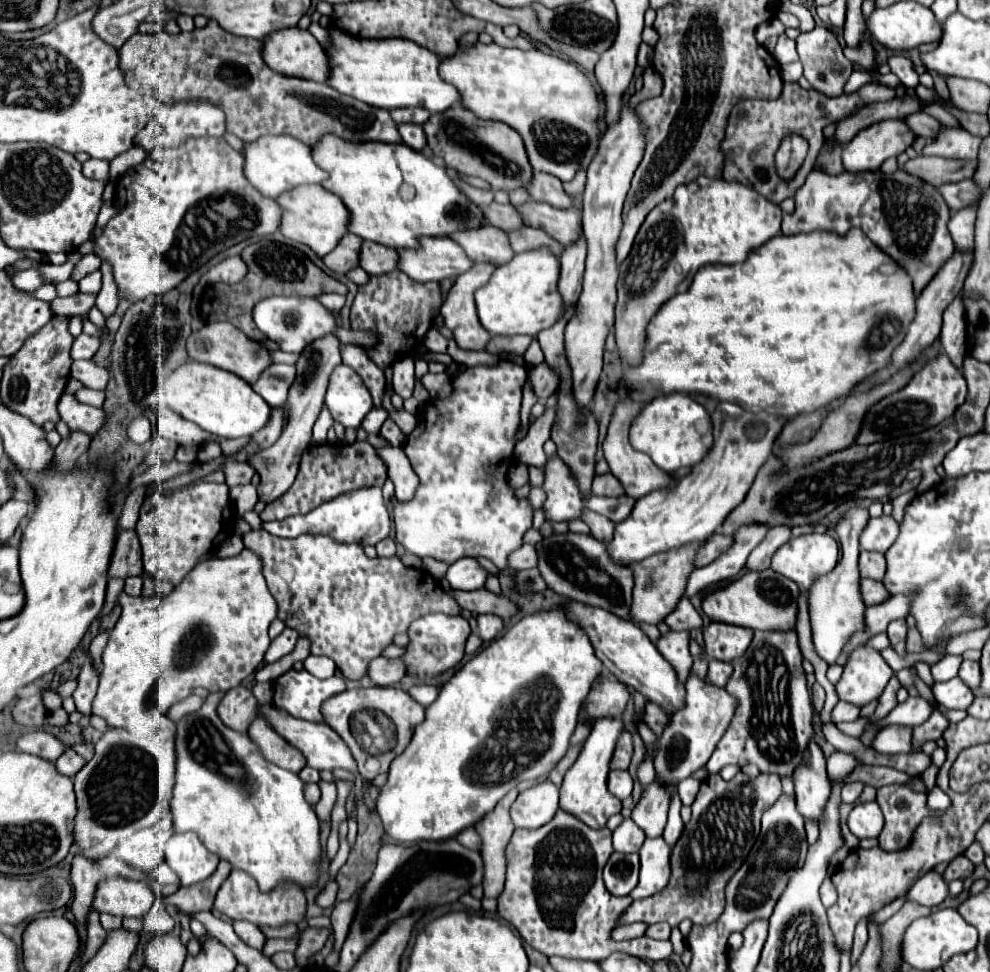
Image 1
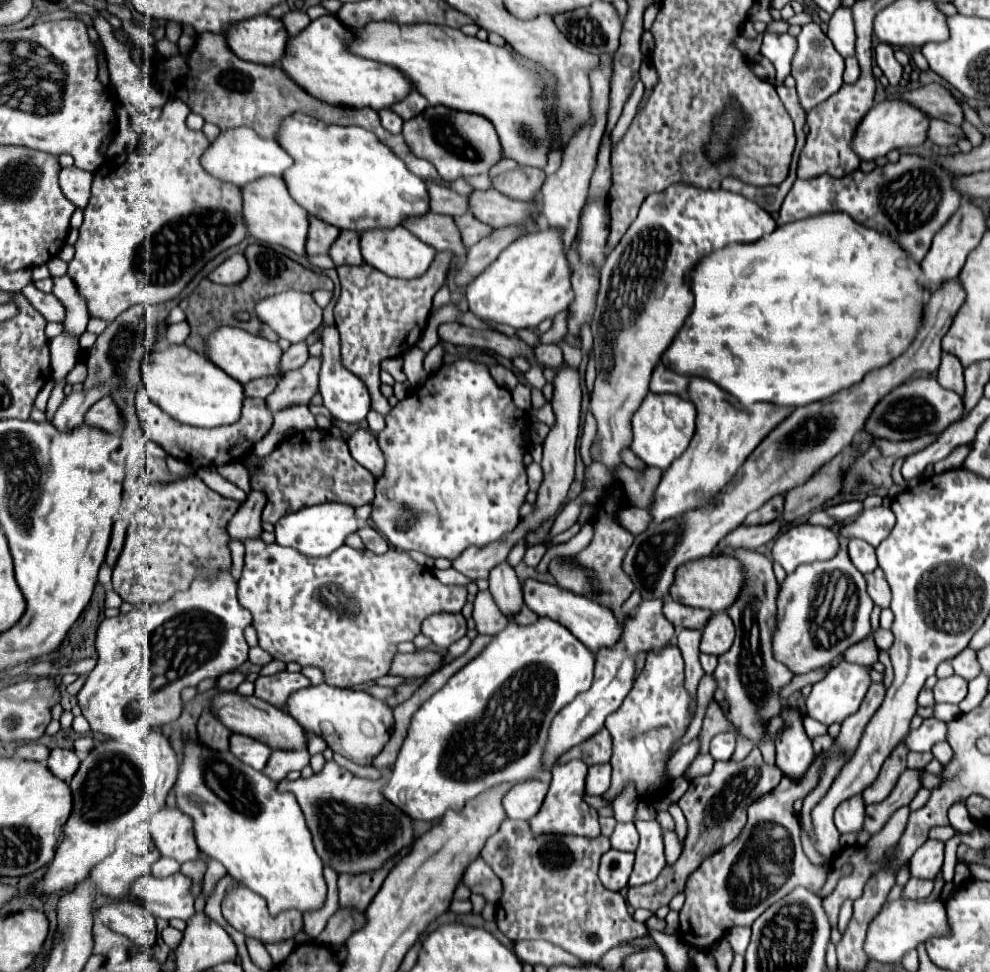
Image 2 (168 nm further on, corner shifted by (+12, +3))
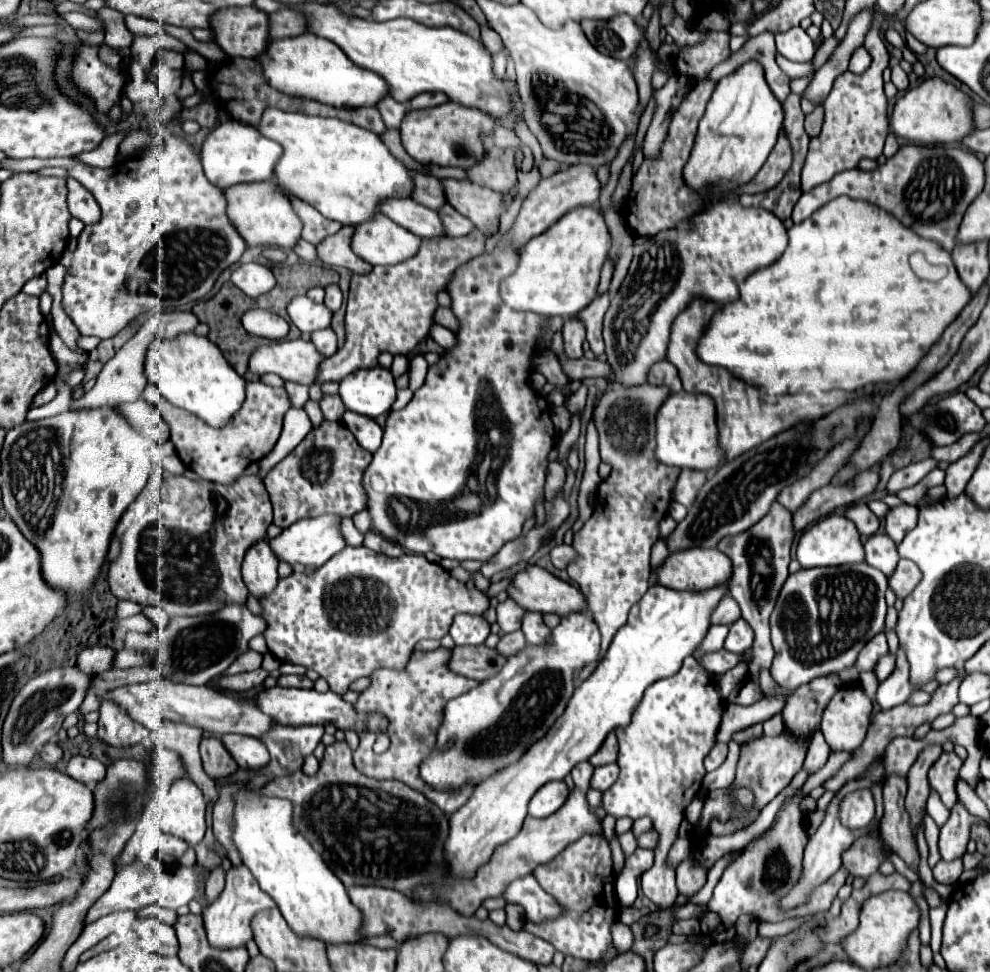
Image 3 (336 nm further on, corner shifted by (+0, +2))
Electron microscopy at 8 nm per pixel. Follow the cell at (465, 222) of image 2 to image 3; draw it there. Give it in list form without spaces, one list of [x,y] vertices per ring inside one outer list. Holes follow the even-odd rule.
[[[444,205],[442,209],[438,209],[438,213],[444,221],[444,229],[446,229],[448,237],[466,237],[468,233],[472,233],[472,229],[476,229],[476,225],[472,221],[468,221],[468,217],[464,217],[456,209],[452,209],[452,205]]]

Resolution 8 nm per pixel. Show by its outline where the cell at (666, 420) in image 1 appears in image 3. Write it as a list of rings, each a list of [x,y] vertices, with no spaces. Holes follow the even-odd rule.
[[[672,393],[666,397],[662,407],[656,413],[656,459],[674,465],[688,467],[698,471],[710,471],[720,463],[722,451],[718,449],[718,429],[716,429],[716,409],[714,401],[708,395],[696,393]]]

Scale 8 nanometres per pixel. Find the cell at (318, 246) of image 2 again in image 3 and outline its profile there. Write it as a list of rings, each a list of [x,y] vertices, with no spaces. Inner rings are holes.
[[[292,197],[292,205],[294,205],[294,211],[298,213],[298,217],[304,223],[302,239],[306,239],[312,245],[318,245],[322,239],[326,239],[328,235],[334,235],[336,231],[342,229],[340,223],[322,217],[312,205],[308,205],[308,203],[304,203],[304,201],[296,199],[296,197]]]

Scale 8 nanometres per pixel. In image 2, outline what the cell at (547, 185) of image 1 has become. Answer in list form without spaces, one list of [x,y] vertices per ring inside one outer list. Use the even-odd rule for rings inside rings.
[[[518,166],[516,170],[510,170],[492,178],[492,186],[508,198],[528,202],[540,192],[544,180],[546,180],[544,170]]]

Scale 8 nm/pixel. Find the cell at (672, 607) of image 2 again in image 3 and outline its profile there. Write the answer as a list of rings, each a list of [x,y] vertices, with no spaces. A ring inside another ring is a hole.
[[[726,595],[710,615],[712,625],[732,625],[732,621],[736,619],[740,619],[740,607],[730,595]]]

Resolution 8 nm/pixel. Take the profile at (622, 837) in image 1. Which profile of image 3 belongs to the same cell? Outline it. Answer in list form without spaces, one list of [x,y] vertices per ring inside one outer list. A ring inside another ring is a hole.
[[[648,831],[648,833],[642,833],[638,839],[636,839],[638,847],[642,849],[654,849],[656,843],[658,843],[658,833],[656,831]]]

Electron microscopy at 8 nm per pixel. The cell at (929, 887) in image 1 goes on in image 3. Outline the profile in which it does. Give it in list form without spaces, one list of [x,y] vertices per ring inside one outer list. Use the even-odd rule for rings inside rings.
[[[958,801],[950,809],[950,819],[944,823],[944,827],[940,827],[938,849],[940,849],[942,861],[960,859],[966,853],[966,845],[968,845],[968,835],[970,835],[972,823],[974,823],[972,815]]]

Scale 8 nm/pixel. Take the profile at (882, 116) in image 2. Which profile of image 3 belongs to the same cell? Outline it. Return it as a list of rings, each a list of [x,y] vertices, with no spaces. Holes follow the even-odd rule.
[[[926,79],[922,85],[910,89],[904,97],[896,101],[890,117],[890,133],[914,145],[958,143],[972,129],[974,127],[972,127],[970,97],[942,79]]]

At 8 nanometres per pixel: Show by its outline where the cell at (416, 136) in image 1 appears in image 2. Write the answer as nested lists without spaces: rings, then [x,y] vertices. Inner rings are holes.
[[[384,108],[384,110],[380,110],[378,114],[380,114],[382,126],[384,126],[388,132],[392,132],[392,134],[400,134],[400,132],[402,132],[404,120],[402,120],[400,116],[396,116],[396,112],[392,112],[390,108]]]

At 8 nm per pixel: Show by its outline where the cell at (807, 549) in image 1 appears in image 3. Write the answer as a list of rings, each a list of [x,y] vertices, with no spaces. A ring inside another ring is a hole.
[[[832,513],[820,519],[816,525],[806,529],[796,547],[796,559],[802,567],[830,567],[830,565],[848,565],[864,561],[864,549],[860,543],[860,535],[850,519],[844,515]]]

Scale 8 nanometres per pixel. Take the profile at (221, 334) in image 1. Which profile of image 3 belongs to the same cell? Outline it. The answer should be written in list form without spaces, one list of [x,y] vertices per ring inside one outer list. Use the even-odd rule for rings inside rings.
[[[278,341],[272,345],[260,345],[248,361],[248,371],[256,377],[276,373],[284,381],[310,385],[316,377],[318,363],[324,357],[310,341]]]

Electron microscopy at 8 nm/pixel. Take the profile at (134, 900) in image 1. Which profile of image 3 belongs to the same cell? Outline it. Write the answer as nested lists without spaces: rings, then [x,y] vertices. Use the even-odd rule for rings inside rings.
[[[138,917],[132,923],[132,931],[136,935],[136,945],[146,951],[154,951],[158,955],[176,955],[178,951],[174,929],[156,917]]]

